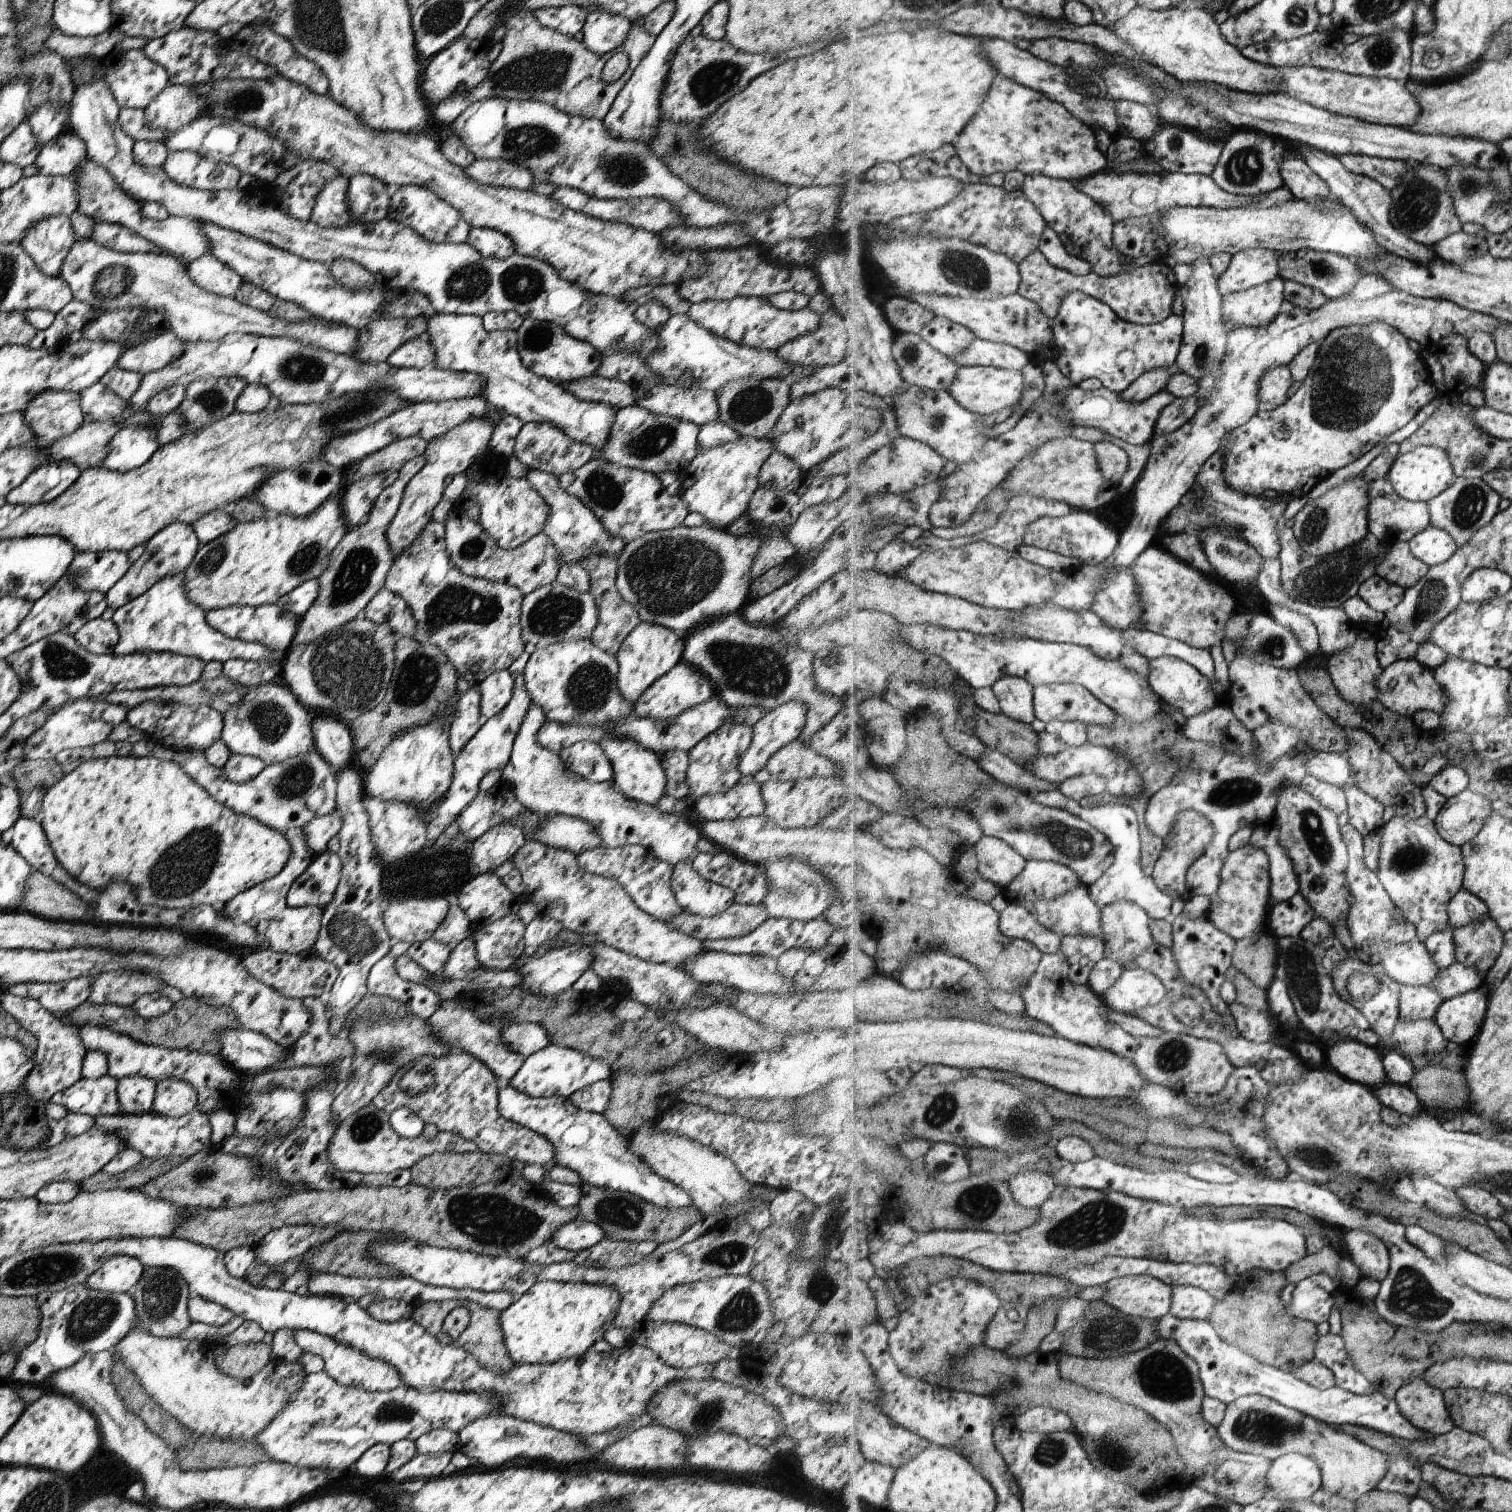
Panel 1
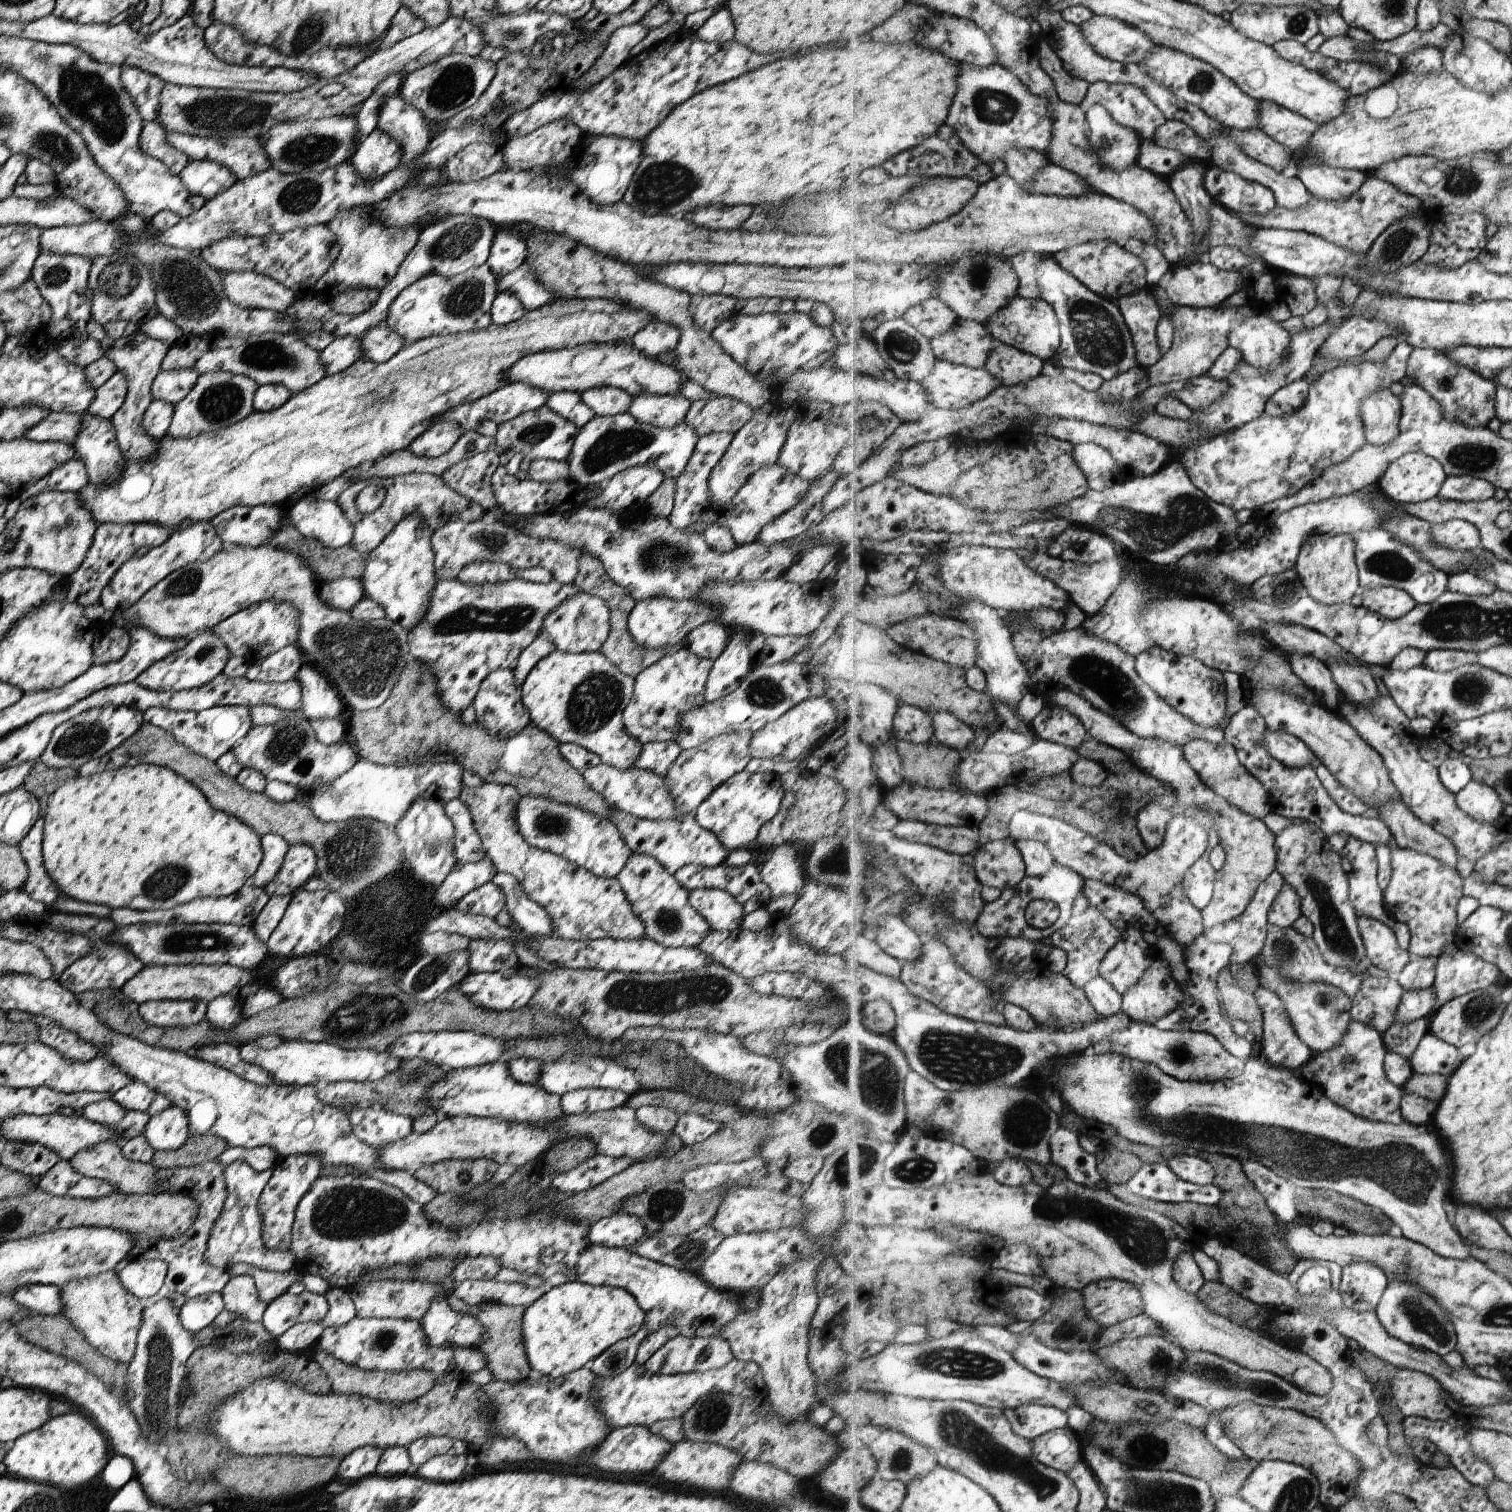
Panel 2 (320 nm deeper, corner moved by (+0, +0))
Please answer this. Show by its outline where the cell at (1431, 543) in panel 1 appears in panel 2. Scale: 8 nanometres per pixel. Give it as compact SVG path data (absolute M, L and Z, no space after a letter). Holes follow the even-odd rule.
M1453 519L1432 526L1434 543L1448 549L1470 551L1482 545L1480 528L1463 519Z

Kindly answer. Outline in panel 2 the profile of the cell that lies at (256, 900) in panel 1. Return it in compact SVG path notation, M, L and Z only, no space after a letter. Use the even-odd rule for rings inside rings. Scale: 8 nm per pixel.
M267 833L260 836L259 844L262 857L258 867L251 876L250 883L263 888L278 874L283 857L289 848L288 844L278 835Z

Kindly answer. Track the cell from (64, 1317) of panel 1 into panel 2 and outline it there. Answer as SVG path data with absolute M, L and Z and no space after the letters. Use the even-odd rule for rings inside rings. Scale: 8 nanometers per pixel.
M28 1284L15 1289L13 1300L41 1315L60 1314L59 1288L56 1285Z

